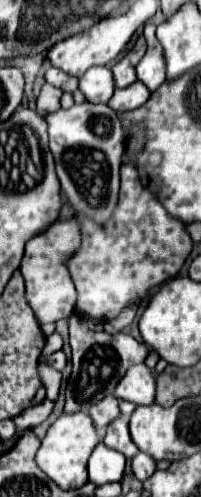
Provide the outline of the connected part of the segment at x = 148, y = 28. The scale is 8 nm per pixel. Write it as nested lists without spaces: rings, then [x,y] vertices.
[[[145,23],[145,39],[147,39],[147,53],[137,65],[137,79],[145,83],[149,91],[159,89],[165,79],[167,79],[167,69],[165,69],[165,57],[163,57],[163,47],[155,37],[155,25]]]

